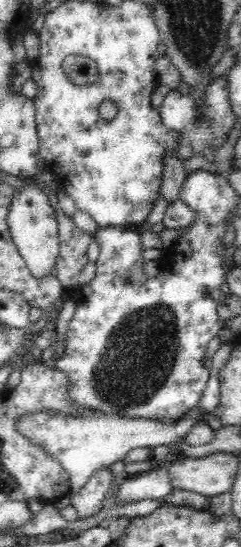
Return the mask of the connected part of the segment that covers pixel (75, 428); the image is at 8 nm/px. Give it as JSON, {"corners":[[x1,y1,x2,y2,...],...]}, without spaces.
{"corners":[[199,408,183,416,177,424,162,424,155,420,130,420,129,418,110,417,101,413,86,413,81,417,67,417,61,412,26,412,16,421,17,433,29,443,41,447,47,455,59,461,59,465,69,475,70,493,75,495,89,481,89,476,103,466,111,466,117,460,124,460,133,449,151,450,155,446,171,444,185,435,196,425,200,418]]}

